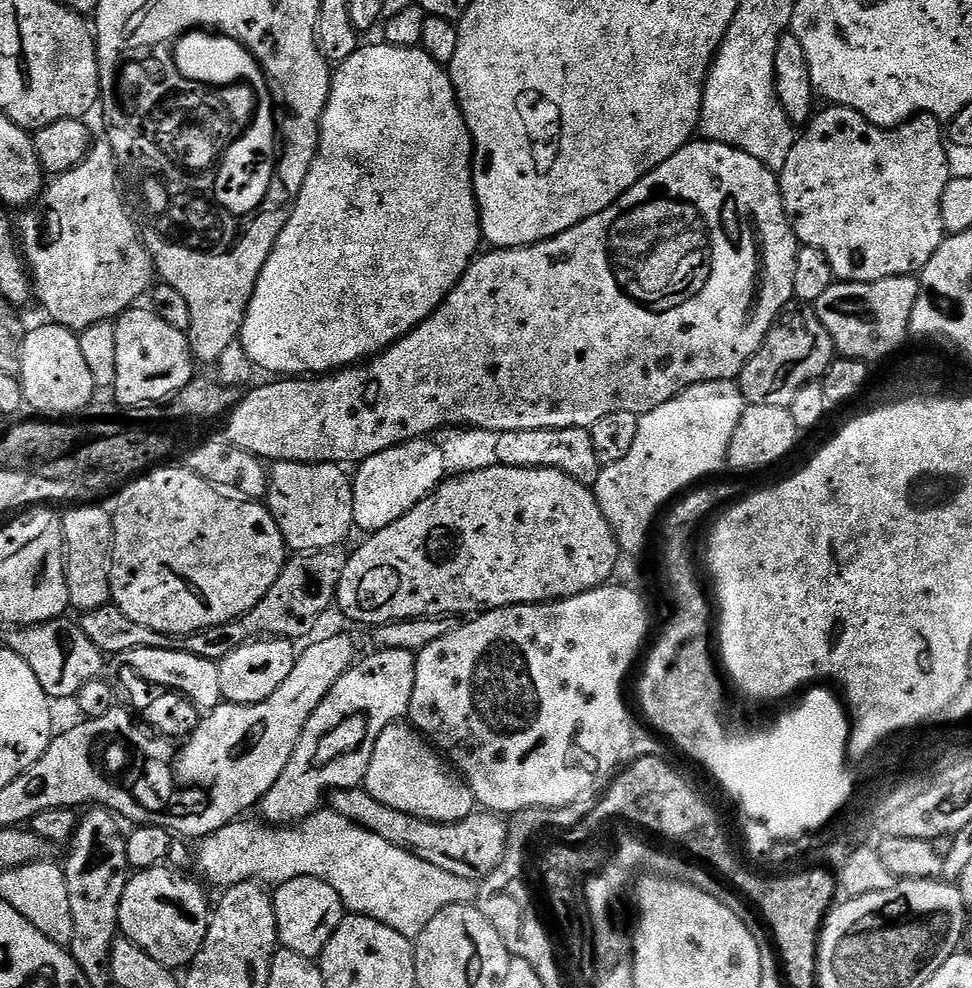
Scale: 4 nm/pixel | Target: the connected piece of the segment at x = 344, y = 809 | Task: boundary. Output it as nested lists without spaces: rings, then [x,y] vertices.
[[[363,787],[342,788],[331,793],[328,798],[331,811],[347,820],[378,834],[394,846],[414,854],[432,866],[457,874],[467,880],[481,881],[482,878],[497,873],[505,859],[507,825],[495,813],[476,811],[466,819],[456,823],[432,823],[429,820],[414,818],[413,815],[403,814],[402,811],[390,810],[388,806],[374,799]]]

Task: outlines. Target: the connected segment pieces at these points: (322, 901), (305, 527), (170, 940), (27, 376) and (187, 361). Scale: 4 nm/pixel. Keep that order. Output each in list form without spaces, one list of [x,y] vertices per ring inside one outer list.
[[[294,878],[294,882],[286,882],[279,885],[272,892],[272,905],[274,916],[278,922],[278,941],[283,947],[294,950],[294,954],[302,954],[307,960],[316,960],[324,952],[326,942],[338,930],[338,926],[344,921],[346,909],[338,890],[318,878]]]
[[[290,460],[271,465],[268,481],[266,507],[272,513],[278,530],[284,535],[284,543],[293,553],[307,554],[321,552],[324,549],[339,549],[347,538],[348,531],[353,531],[352,523],[352,481],[349,473],[338,464],[319,462],[301,462]]]
[[[168,867],[146,868],[129,879],[121,898],[119,931],[123,939],[146,950],[154,962],[162,962],[162,966],[173,970],[184,970],[191,965],[206,938],[210,900],[208,904],[205,885],[199,879],[191,880]]]
[[[44,322],[44,325],[41,328],[36,328],[33,330],[25,331],[24,334],[24,345],[22,346],[22,370],[20,371],[20,385],[22,386],[22,390],[24,391],[24,403],[30,409],[33,408],[33,413],[36,414],[51,414],[56,418],[68,418],[73,414],[80,414],[84,407],[87,406],[88,403],[92,400],[92,395],[98,392],[96,383],[94,382],[94,378],[90,378],[90,370],[86,366],[86,361],[82,359],[82,346],[80,345],[80,338],[77,333],[73,332],[70,328],[64,328],[60,324],[53,324],[51,322]]]
[[[133,306],[114,323],[118,334],[118,374],[114,385],[116,400],[128,410],[143,405],[159,405],[176,395],[193,380],[194,357],[188,337],[176,324],[166,322],[151,307]]]

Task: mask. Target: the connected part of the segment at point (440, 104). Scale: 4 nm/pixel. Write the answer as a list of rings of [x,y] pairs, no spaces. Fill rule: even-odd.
[[[377,42],[377,44],[368,44],[357,47],[355,54],[350,58],[346,58],[339,64],[332,74],[332,89],[330,90],[330,98],[326,102],[326,110],[322,114],[322,122],[320,123],[320,145],[318,146],[318,154],[314,158],[314,166],[310,166],[310,174],[306,174],[306,182],[302,186],[302,190],[295,193],[294,200],[296,205],[292,208],[292,217],[289,215],[284,221],[284,229],[278,238],[278,242],[274,246],[274,250],[270,254],[270,258],[266,262],[266,266],[262,270],[262,274],[256,283],[254,294],[250,298],[248,308],[244,312],[244,325],[240,331],[239,343],[246,350],[246,354],[252,359],[253,364],[261,373],[276,372],[280,378],[304,378],[309,374],[332,374],[341,368],[347,368],[353,364],[359,364],[367,361],[369,358],[379,356],[381,352],[393,344],[395,340],[400,340],[412,328],[417,328],[423,320],[428,317],[432,311],[442,301],[449,292],[454,290],[454,286],[466,274],[466,270],[472,261],[476,259],[481,251],[482,233],[480,230],[480,207],[476,205],[476,191],[472,185],[472,135],[468,132],[468,127],[464,121],[464,115],[460,109],[459,102],[456,101],[456,88],[452,85],[451,75],[446,71],[445,65],[439,64],[437,60],[432,60],[430,54],[424,52],[423,47],[399,48],[393,44],[385,44]]]

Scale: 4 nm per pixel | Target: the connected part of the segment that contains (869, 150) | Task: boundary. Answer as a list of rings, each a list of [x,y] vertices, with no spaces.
[[[828,106],[825,112],[817,111],[803,131],[797,135],[796,144],[790,150],[790,158],[786,158],[786,166],[778,174],[780,193],[784,199],[784,213],[792,223],[792,231],[796,233],[797,241],[805,248],[822,250],[822,254],[826,254],[826,258],[830,262],[833,277],[846,284],[878,282],[882,278],[919,273],[928,265],[930,258],[934,258],[938,246],[946,239],[942,222],[942,190],[946,190],[948,181],[954,175],[953,169],[948,169],[947,151],[949,152],[949,149],[946,147],[946,136],[942,131],[941,121],[937,120],[935,116],[921,114],[913,116],[907,124],[902,124],[899,128],[880,128],[853,108]]]

